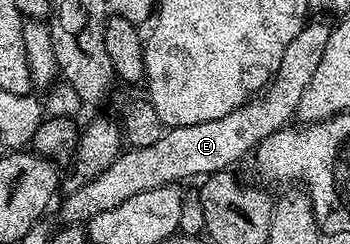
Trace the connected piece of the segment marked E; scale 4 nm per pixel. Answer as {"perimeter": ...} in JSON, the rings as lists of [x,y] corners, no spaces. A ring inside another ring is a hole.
{"perimeter":[[[314,21],[303,25],[302,30],[284,47],[284,55],[280,58],[280,67],[274,76],[270,79],[270,84],[262,90],[261,93],[253,96],[239,107],[228,111],[228,115],[220,115],[220,119],[208,119],[208,123],[192,123],[191,125],[176,125],[167,128],[163,132],[158,142],[152,143],[149,147],[140,147],[139,149],[127,148],[118,154],[118,157],[108,167],[108,171],[100,171],[91,181],[83,181],[78,188],[69,194],[70,198],[66,201],[66,206],[62,209],[62,225],[82,225],[88,223],[100,211],[108,211],[111,207],[120,207],[124,199],[132,199],[132,195],[140,195],[140,191],[152,191],[152,187],[161,185],[172,185],[182,183],[185,177],[205,178],[212,173],[227,172],[237,161],[242,161],[253,154],[257,147],[268,135],[276,131],[287,128],[295,120],[298,108],[300,107],[300,98],[308,87],[312,75],[316,72],[316,66],[320,64],[320,59],[324,55],[324,47],[328,47],[328,35],[330,34],[331,22]]]}

